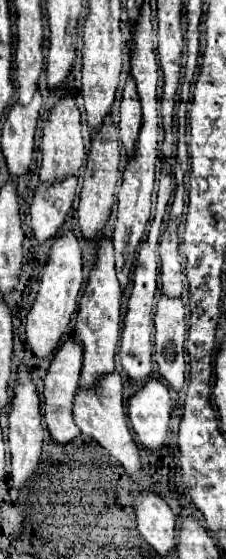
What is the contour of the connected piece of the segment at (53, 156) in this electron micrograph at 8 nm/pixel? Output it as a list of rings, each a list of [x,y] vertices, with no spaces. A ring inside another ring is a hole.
[[[59,100],[51,114],[49,120],[43,128],[43,138],[39,144],[41,152],[43,152],[43,162],[41,162],[41,170],[39,170],[39,184],[53,184],[53,182],[61,182],[65,178],[77,176],[83,162],[87,160],[87,152],[85,152],[85,142],[83,142],[83,134],[81,134],[81,120],[79,120],[79,108],[75,104],[75,100]]]

